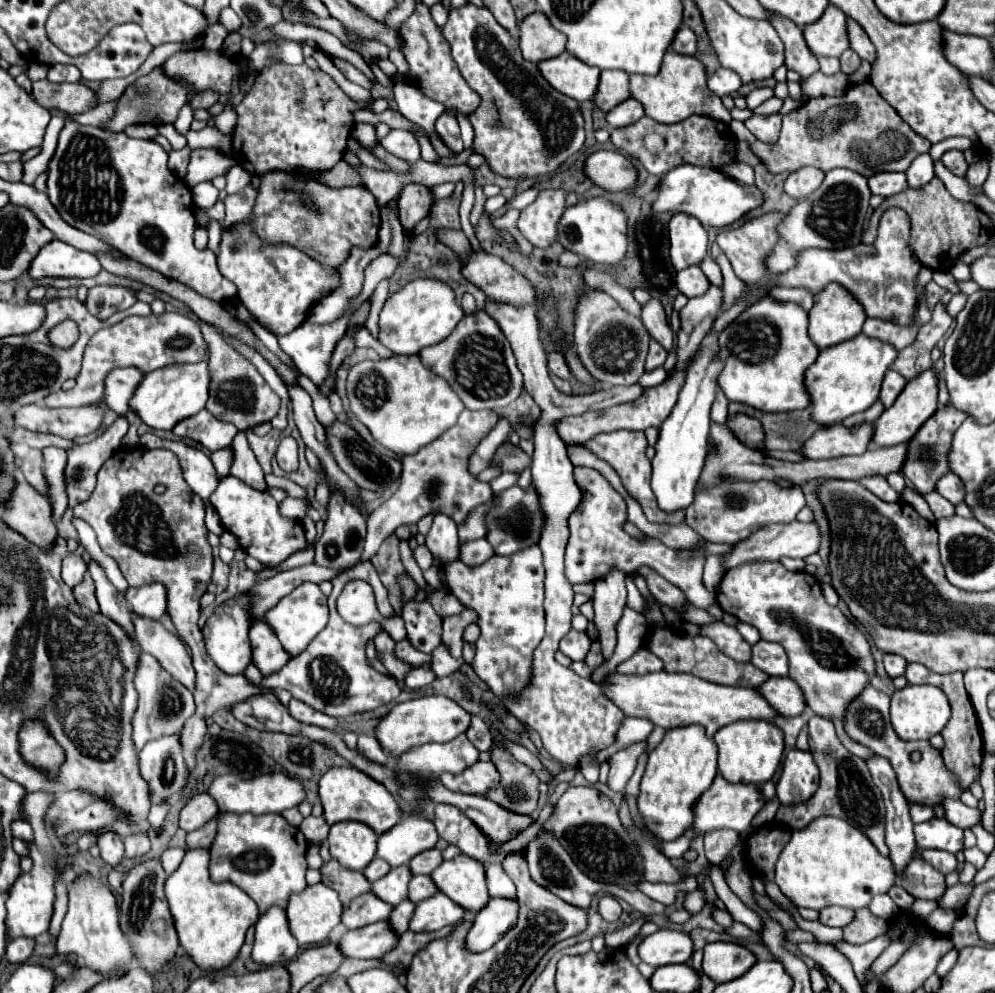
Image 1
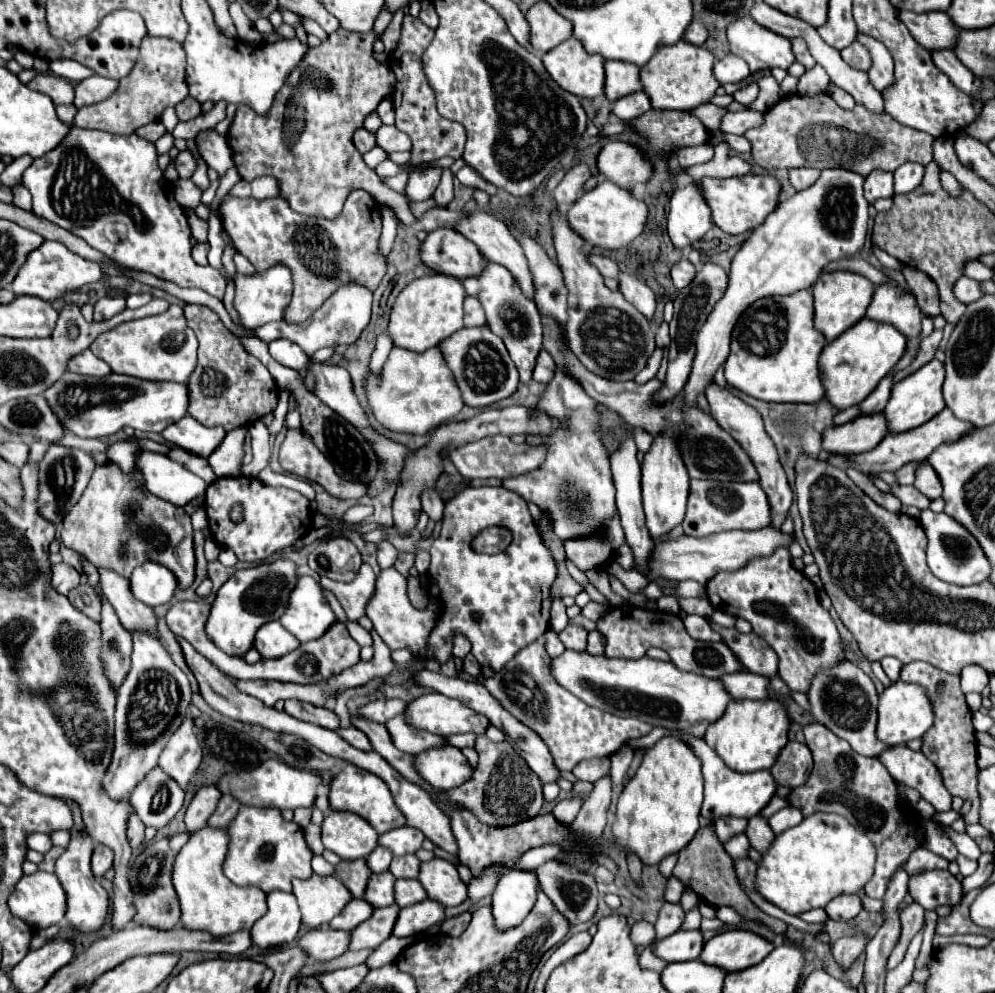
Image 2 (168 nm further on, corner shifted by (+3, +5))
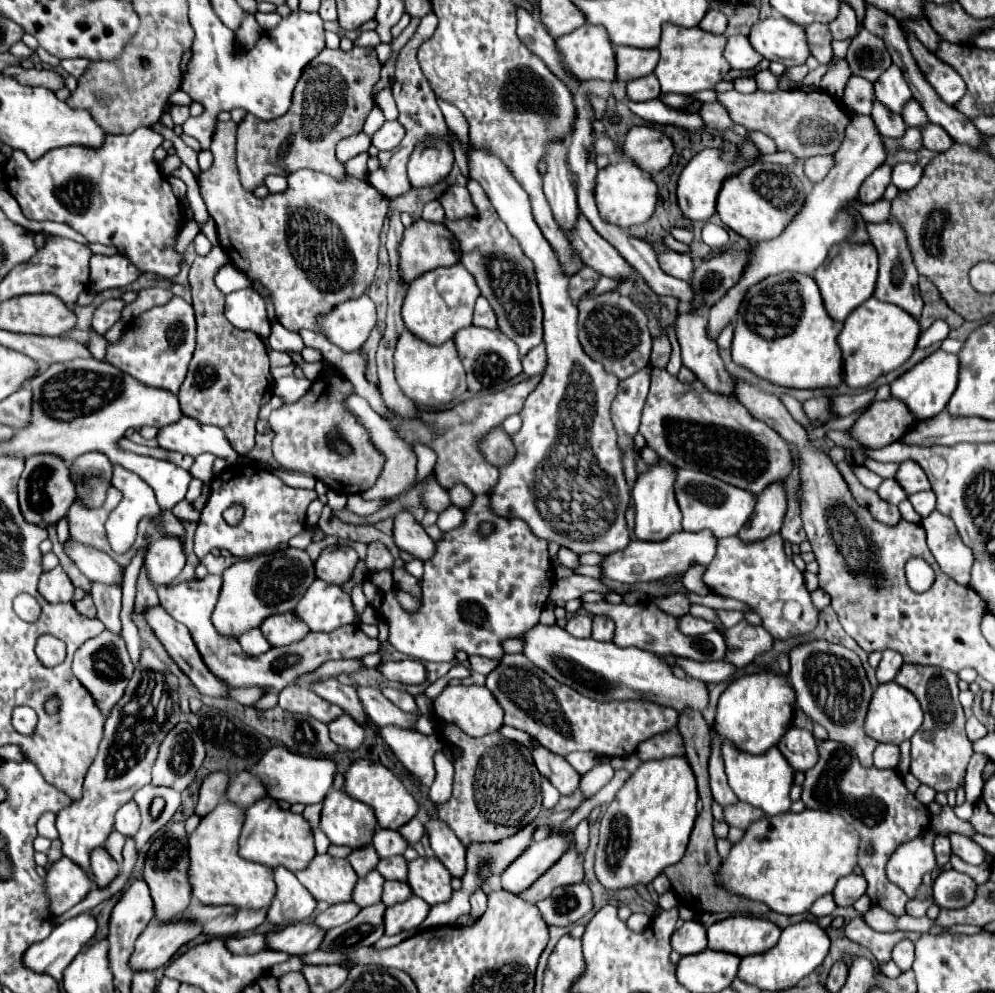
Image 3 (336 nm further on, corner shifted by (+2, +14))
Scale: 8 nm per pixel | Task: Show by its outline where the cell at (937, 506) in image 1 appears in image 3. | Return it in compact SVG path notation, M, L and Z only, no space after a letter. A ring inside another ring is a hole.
M884 479L884 483L878 487L878 495L888 501L898 505L900 501L908 499L908 495L904 493L904 489L900 489L900 483L896 483L896 479Z

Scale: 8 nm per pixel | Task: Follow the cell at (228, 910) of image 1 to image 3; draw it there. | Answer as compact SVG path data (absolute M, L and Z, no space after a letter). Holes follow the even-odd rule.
M222 801L212 813L208 813L194 833L188 837L188 879L192 885L192 897L202 905L232 905L236 909L266 909L276 893L272 871L264 865L250 863L238 855L238 835L244 823L244 809Z

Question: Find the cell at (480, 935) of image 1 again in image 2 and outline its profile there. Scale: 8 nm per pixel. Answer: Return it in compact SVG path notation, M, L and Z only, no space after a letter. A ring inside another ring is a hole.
M533 870L505 872L493 892L493 916L499 930L507 930L523 922L531 912L539 890L539 882Z

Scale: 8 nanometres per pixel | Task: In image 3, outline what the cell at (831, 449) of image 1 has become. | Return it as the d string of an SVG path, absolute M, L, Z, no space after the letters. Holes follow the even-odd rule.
M890 397L886 401L874 401L848 429L864 447L880 449L888 443L898 441L912 425L914 415L902 405L902 401Z

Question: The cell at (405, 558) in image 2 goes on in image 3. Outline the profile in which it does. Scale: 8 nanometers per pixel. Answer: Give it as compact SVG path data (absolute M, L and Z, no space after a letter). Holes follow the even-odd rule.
M404 567L394 569L394 583L398 589L404 589L404 591L420 597L420 581L416 577L412 577Z

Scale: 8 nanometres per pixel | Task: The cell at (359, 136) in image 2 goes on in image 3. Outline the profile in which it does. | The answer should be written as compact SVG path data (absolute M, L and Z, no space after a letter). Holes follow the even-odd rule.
M358 133L358 135L352 135L348 139L342 139L338 143L338 159L348 161L348 159L356 157L358 153L368 151L370 145L372 145L372 141L370 141L370 137L366 133Z

